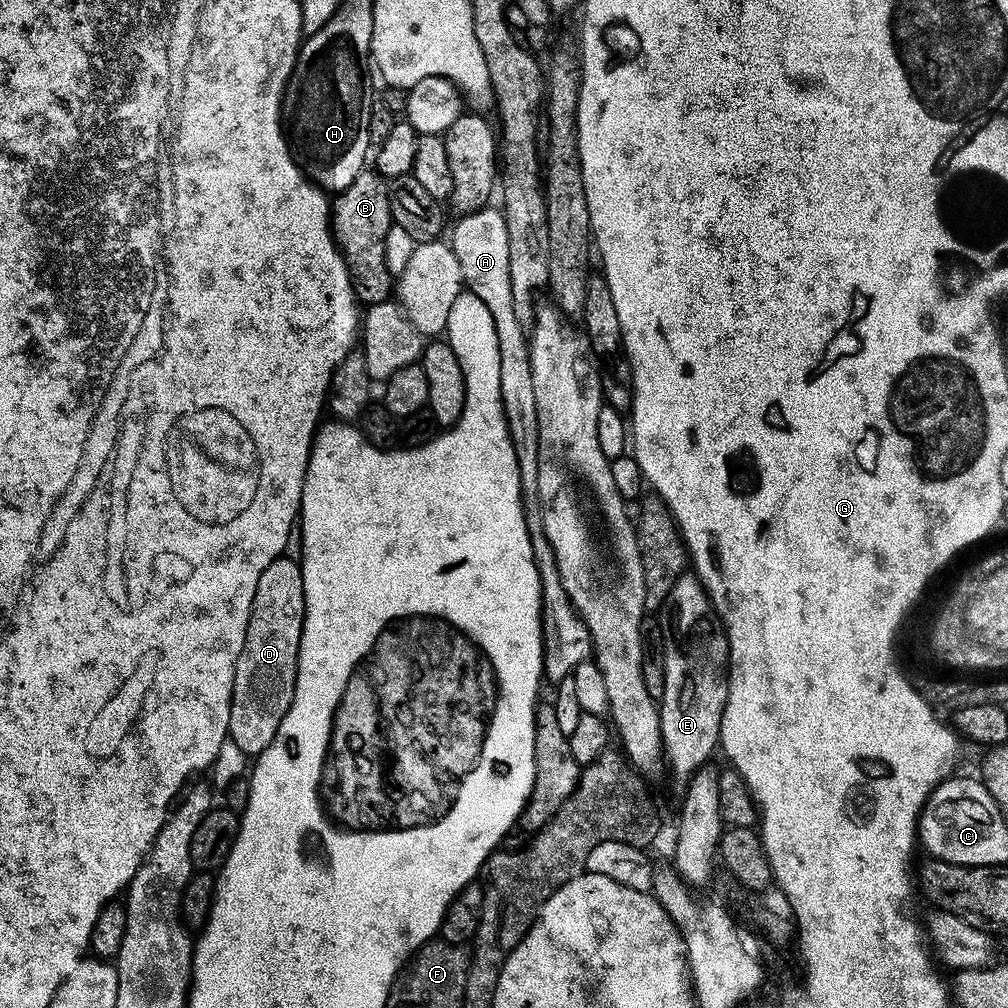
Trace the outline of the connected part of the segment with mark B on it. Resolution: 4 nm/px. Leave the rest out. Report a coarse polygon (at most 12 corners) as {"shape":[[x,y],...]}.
{"shape":[[365,170],[330,204],[332,234],[364,306],[394,292],[388,183]]}

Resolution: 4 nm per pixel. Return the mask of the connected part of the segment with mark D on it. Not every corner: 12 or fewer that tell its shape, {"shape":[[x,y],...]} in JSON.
{"shape":[[250,620],[228,735],[266,751],[296,689],[304,620]]}

